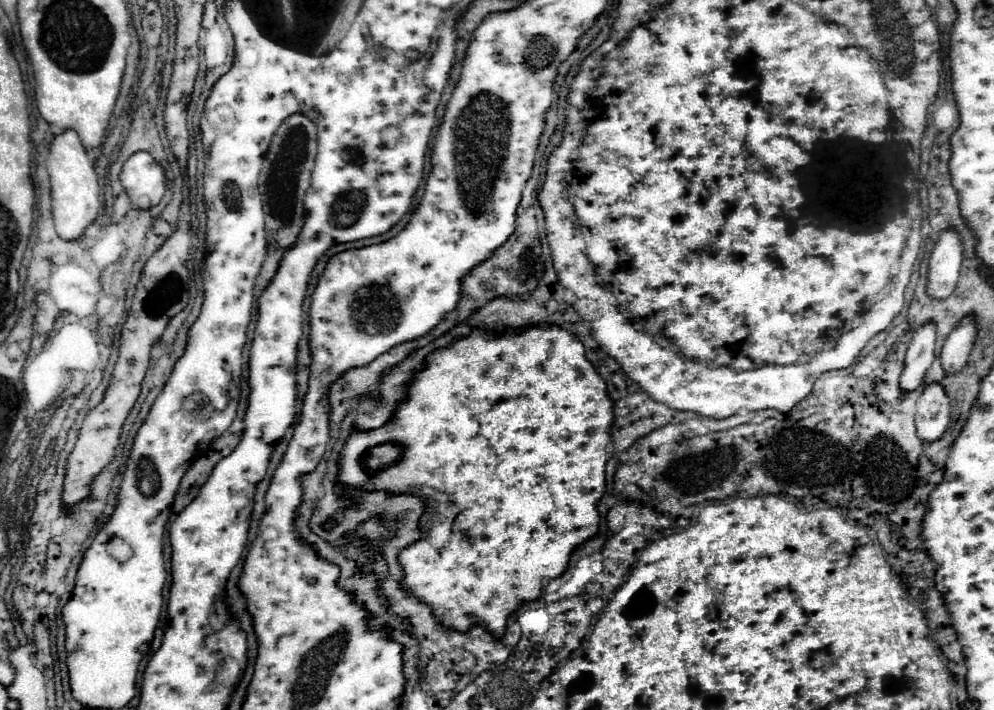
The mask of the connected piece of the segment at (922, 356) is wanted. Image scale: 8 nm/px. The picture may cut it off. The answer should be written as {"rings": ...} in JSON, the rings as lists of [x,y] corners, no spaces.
{"rings":[[[926,322],[922,324],[908,346],[904,372],[900,376],[900,386],[904,390],[916,390],[924,382],[924,374],[934,360],[934,344],[936,344],[936,324]]]}

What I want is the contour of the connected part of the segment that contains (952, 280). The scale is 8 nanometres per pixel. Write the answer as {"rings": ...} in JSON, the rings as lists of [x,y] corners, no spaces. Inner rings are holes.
{"rings":[[[954,226],[942,230],[940,240],[936,242],[930,256],[928,294],[932,298],[946,298],[954,292],[962,266],[962,252],[962,238],[954,230]]]}

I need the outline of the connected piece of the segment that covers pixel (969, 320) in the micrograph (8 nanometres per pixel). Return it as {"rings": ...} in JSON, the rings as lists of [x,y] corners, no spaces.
{"rings":[[[966,314],[944,342],[940,360],[946,372],[954,374],[966,364],[976,336],[978,336],[978,324],[974,320],[974,314]]]}

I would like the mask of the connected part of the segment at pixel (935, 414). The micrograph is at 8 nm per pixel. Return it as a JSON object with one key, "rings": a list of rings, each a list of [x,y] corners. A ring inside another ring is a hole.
{"rings":[[[926,384],[916,404],[916,430],[926,442],[938,440],[950,420],[950,398],[942,384]]]}

